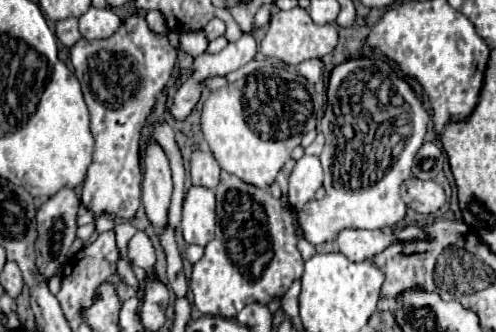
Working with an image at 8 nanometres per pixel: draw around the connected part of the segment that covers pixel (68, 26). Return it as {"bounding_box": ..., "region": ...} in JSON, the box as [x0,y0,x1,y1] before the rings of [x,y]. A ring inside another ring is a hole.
{"bounding_box":[55,17,79,47],"region":[[[69,17],[69,19],[63,19],[63,21],[57,21],[55,25],[55,35],[57,39],[65,45],[65,47],[73,47],[77,41],[79,41],[79,29],[77,29],[77,19],[75,17]]]}

